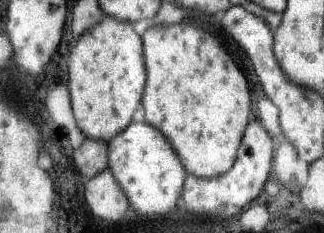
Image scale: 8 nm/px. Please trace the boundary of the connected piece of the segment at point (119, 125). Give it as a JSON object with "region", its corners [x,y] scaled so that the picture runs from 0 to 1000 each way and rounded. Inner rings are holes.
{"region":[[[330,69],[281,142],[244,159],[231,193],[231,227],[213,262],[213,425],[256,592],[343,605],[404,532],[435,442],[454,348],[441,288],[441,193],[429,150],[404,124],[404,103],[401,90],[361,90],[361,77]]]}

